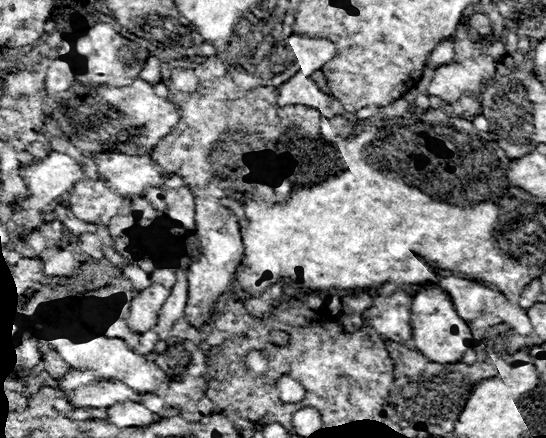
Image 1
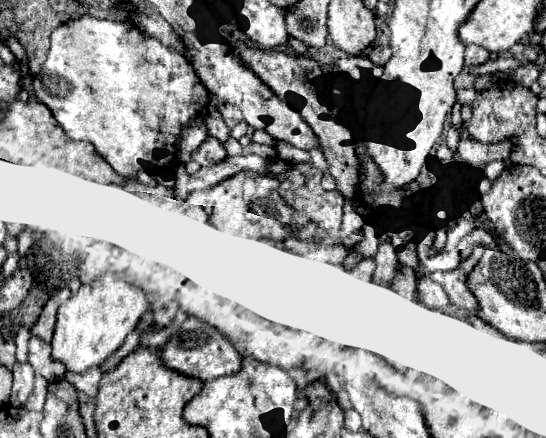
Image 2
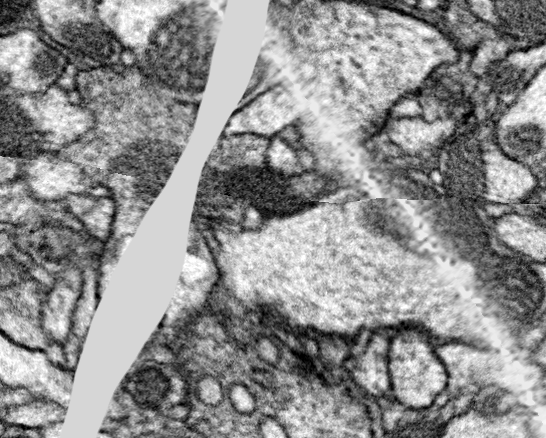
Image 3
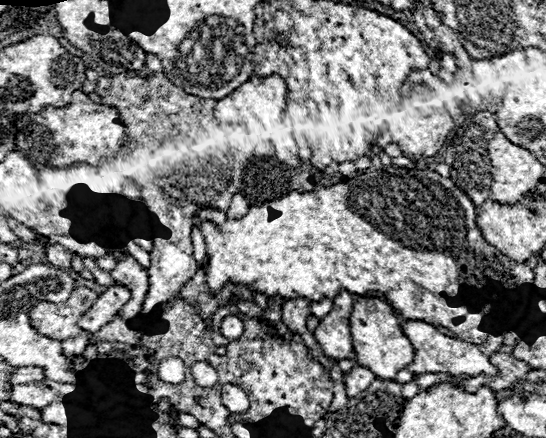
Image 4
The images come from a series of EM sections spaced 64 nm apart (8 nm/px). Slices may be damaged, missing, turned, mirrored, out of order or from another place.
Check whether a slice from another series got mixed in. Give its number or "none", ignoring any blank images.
2

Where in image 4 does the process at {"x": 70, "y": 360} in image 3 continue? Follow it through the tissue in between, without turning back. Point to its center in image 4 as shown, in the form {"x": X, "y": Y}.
{"x": 116, "y": 331}

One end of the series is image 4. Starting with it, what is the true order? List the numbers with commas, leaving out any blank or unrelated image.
4, 3, 1

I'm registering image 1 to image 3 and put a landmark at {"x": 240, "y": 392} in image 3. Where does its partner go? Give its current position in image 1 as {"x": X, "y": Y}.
{"x": 255, "y": 357}

